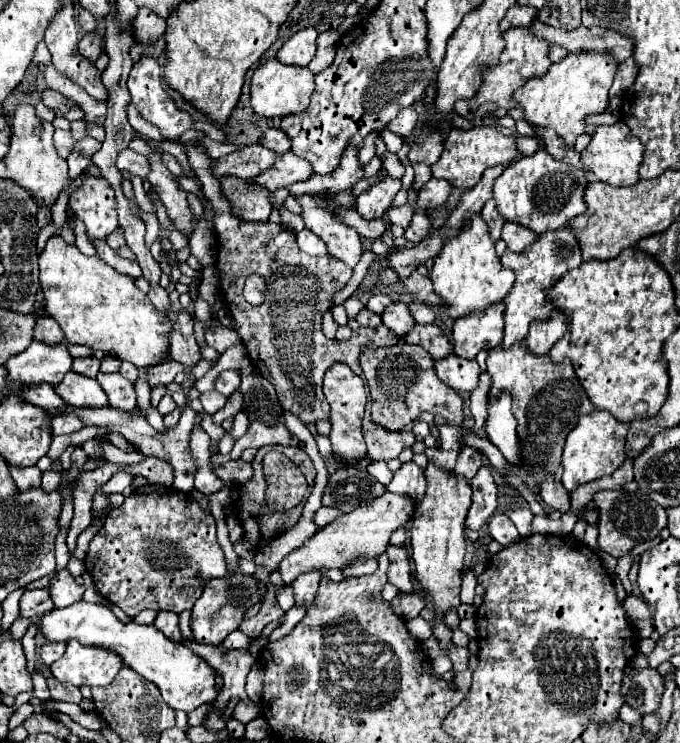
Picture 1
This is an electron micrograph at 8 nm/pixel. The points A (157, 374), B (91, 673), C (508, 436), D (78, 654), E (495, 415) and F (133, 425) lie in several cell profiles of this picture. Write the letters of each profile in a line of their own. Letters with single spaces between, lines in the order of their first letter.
A
B D
C E
F

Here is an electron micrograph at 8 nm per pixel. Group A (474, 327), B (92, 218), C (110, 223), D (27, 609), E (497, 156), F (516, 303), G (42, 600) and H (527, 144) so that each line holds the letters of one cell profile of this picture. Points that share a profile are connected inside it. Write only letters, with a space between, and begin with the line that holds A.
A
B C
D G
E
F
H

